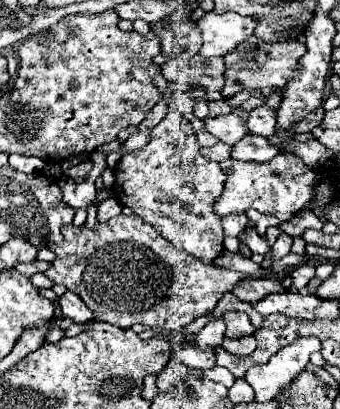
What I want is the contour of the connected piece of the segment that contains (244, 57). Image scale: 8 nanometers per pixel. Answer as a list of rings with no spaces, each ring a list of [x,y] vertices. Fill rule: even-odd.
[[[251,36],[247,42],[239,44],[233,52],[223,56],[225,60],[225,86],[221,88],[223,100],[229,100],[237,92],[243,90],[253,90],[253,88],[283,88],[287,80],[293,76],[293,70],[297,66],[297,60],[305,54],[305,44],[297,40],[289,42],[277,42],[277,44],[267,44],[265,40]]]

